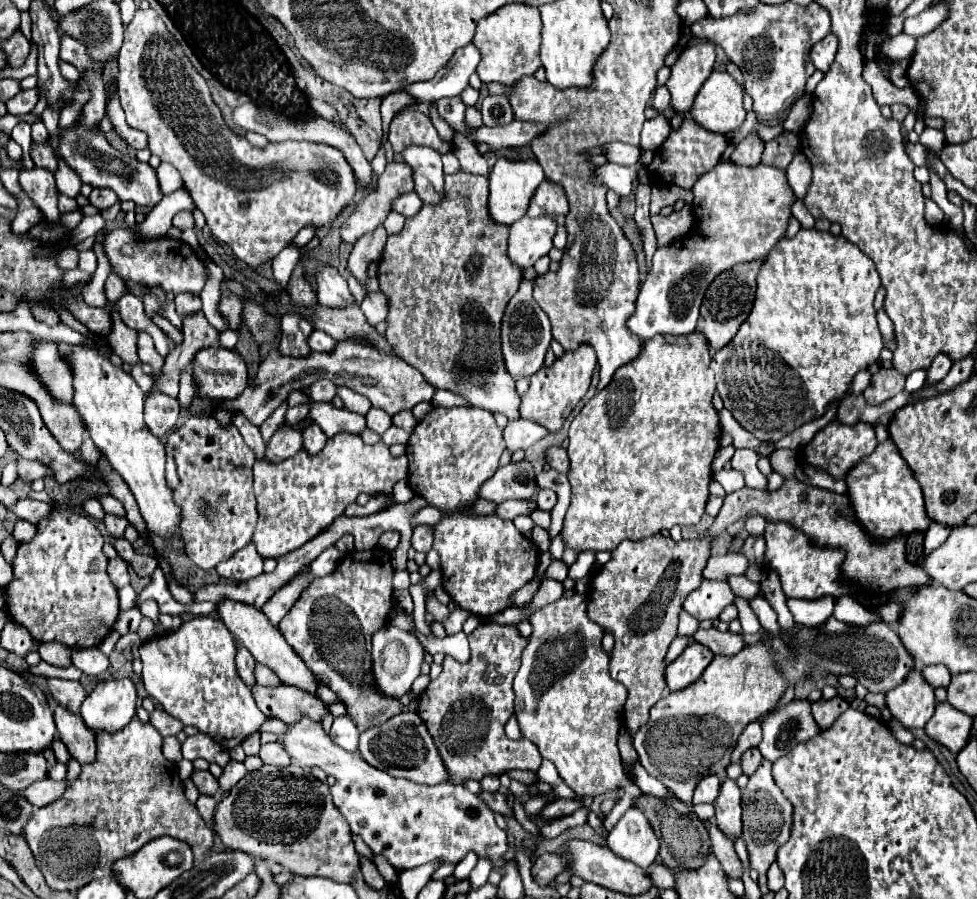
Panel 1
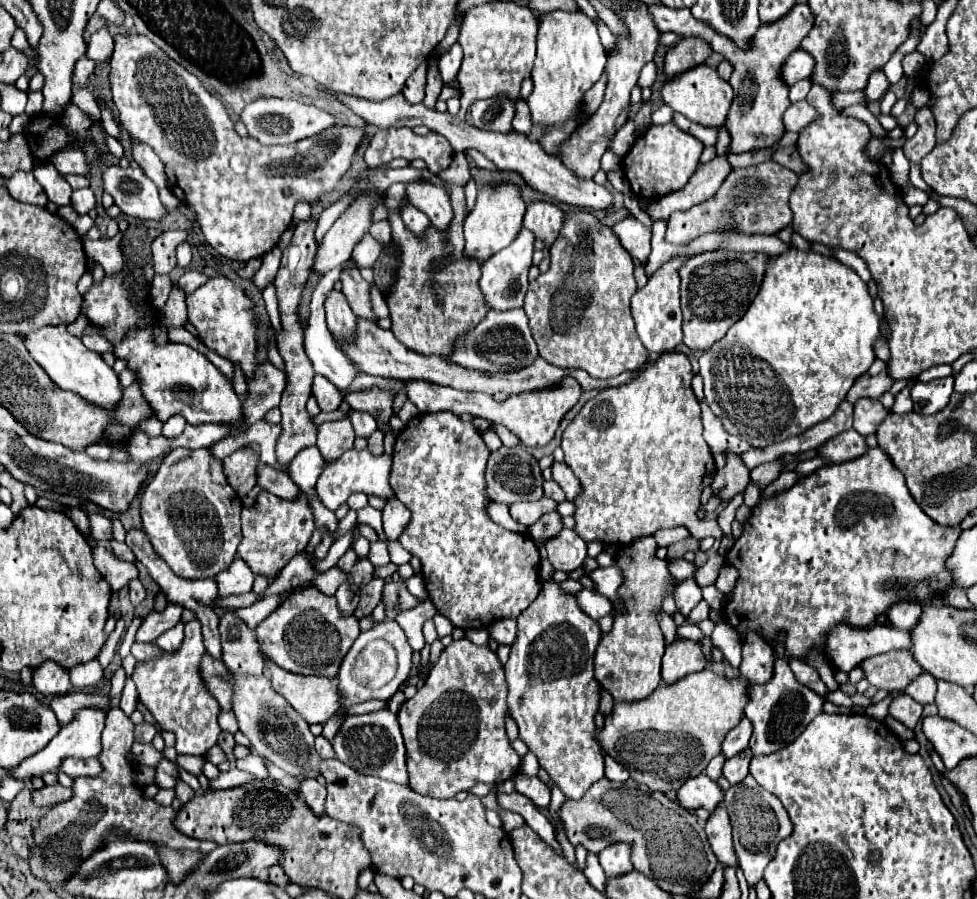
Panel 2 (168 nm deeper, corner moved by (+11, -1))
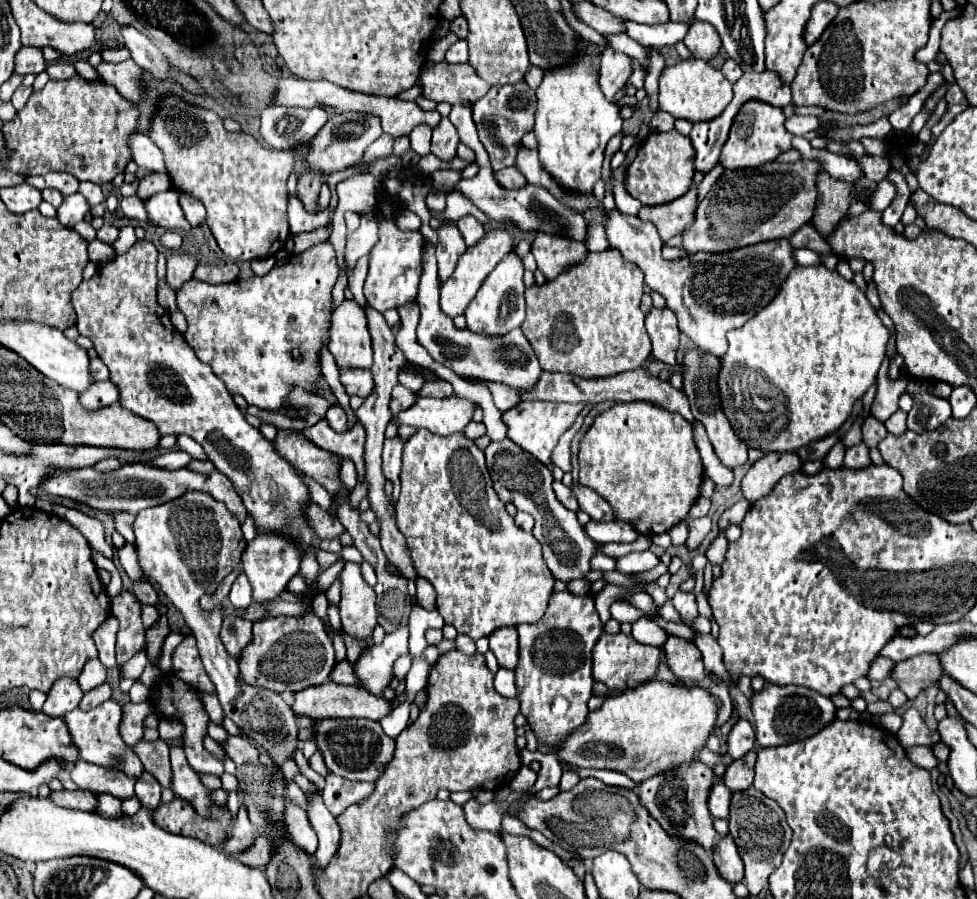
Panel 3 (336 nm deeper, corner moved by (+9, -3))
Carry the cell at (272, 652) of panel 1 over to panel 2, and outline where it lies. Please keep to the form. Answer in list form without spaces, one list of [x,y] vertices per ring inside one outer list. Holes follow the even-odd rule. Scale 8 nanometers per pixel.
[[[265,659],[265,665],[269,669],[273,689],[283,695],[307,723],[325,723],[341,707],[337,679],[289,673],[283,667],[277,667],[271,659]]]

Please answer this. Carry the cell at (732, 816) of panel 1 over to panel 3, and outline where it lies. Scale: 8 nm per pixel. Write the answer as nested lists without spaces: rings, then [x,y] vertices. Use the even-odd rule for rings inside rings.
[[[731,835],[721,837],[713,847],[713,863],[725,881],[739,883],[743,879],[743,861],[737,853],[737,847]]]

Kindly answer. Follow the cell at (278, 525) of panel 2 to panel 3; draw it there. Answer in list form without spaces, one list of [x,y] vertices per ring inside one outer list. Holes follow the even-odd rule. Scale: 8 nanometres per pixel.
[[[259,531],[257,537],[245,547],[243,557],[241,557],[243,571],[245,571],[245,575],[247,575],[247,579],[253,587],[253,601],[265,603],[265,601],[277,599],[279,593],[293,579],[293,575],[297,575],[299,563],[301,563],[301,553],[289,539],[273,535],[273,533],[261,533]]]

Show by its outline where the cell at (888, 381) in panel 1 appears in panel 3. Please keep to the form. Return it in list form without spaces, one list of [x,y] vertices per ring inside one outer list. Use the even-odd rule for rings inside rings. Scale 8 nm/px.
[[[869,415],[863,423],[863,443],[871,449],[871,447],[877,447],[879,441],[883,441],[883,437],[887,437],[885,425]]]

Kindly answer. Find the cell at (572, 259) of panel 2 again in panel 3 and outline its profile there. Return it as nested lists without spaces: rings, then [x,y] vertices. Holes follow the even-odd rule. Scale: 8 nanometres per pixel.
[[[607,249],[603,253],[589,253],[585,261],[561,273],[557,279],[543,285],[533,285],[527,289],[525,305],[527,317],[521,325],[523,335],[531,343],[543,371],[571,373],[585,379],[613,377],[623,371],[641,367],[641,363],[651,353],[651,341],[645,331],[645,315],[639,309],[643,295],[643,271],[623,259],[617,249]]]

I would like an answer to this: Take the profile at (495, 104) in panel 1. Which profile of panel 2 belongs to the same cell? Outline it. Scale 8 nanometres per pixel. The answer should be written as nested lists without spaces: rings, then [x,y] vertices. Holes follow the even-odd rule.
[[[499,95],[499,97],[489,97],[481,99],[471,105],[471,119],[477,129],[487,129],[487,131],[499,131],[499,133],[509,133],[511,129],[511,119],[515,115],[515,105]]]

